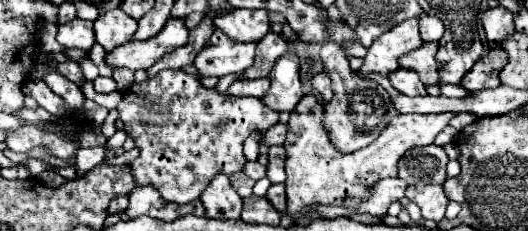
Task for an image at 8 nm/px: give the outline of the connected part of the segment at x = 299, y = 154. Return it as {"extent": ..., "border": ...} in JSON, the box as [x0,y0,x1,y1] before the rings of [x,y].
{"extent":[286,94,454,214],"border":[[[308,94],[298,102],[294,114],[288,120],[288,138],[286,148],[286,194],[288,194],[288,214],[300,212],[310,204],[344,204],[354,206],[360,200],[366,200],[370,186],[382,178],[398,176],[400,156],[414,147],[428,146],[434,142],[438,132],[442,132],[454,112],[444,114],[400,114],[396,116],[378,136],[372,146],[366,146],[354,154],[340,154],[330,144],[328,132],[322,126],[324,106]]]}

